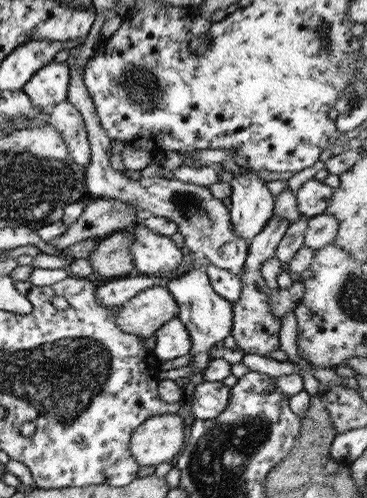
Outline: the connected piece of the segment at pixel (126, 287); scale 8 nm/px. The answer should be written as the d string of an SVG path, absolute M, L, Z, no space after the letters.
M140 274L137 277L123 276L107 280L104 286L96 289L96 296L102 306L121 306L144 289L164 285L166 281L166 277L147 274Z

